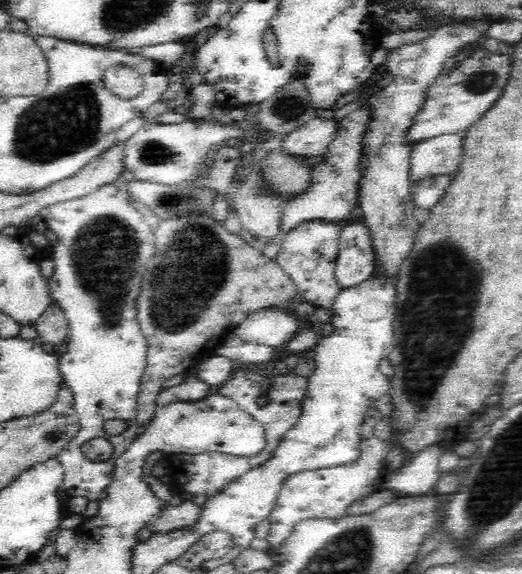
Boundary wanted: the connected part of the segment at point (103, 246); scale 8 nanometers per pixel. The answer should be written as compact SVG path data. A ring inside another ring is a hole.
M118 177L114 182L105 184L98 190L82 198L56 203L42 208L36 216L26 220L36 232L43 234L48 240L47 250L54 260L54 275L49 279L51 298L61 308L67 319L69 328L68 350L58 356L62 378L74 393L74 408L79 417L80 429L77 435L59 452L56 458L64 465L64 482L62 488L68 497L80 496L86 500L99 500L98 496L114 482L114 470L120 456L131 442L138 436L137 396L140 379L146 366L146 340L140 334L136 319L136 302L140 290L142 268L154 252L155 234L134 232L132 226L124 220L124 208L130 203L131 194L127 189L127 181ZM110 419L126 421L128 428L118 435L108 435L104 431L104 423ZM93 438L108 439L114 447L112 456L104 462L94 462L80 450L80 445Z

